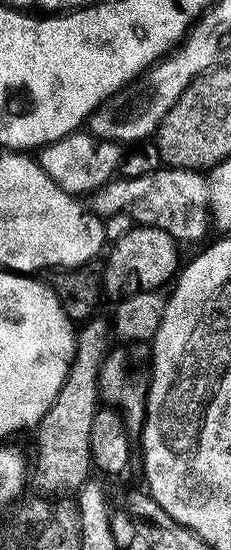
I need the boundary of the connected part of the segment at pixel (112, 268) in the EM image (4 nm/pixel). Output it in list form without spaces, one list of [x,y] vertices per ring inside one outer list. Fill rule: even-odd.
[[[152,224],[131,226],[128,232],[123,233],[115,242],[112,241],[110,248],[102,265],[102,289],[113,300],[120,300],[138,292],[162,289],[162,284],[170,285],[174,281],[181,267],[180,241],[174,240],[163,228]]]

